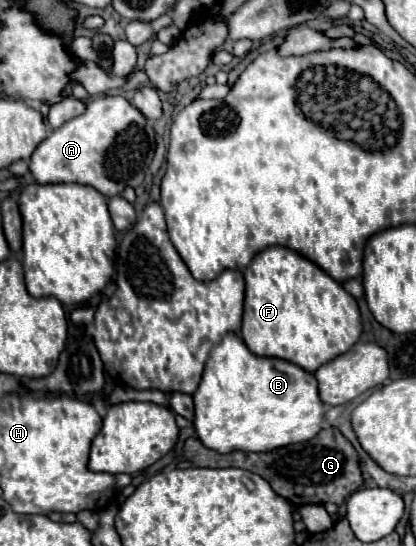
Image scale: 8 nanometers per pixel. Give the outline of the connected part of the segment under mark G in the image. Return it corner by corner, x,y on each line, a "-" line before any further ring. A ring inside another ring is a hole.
325,426
313,440
285,446
273,452
233,452
233,454
217,454
215,450
203,448
199,440
185,442
185,454
189,454
191,460
195,460
197,466
205,468
245,468
249,472
255,472
263,476
271,488
289,500
293,506
303,506
303,504
327,504
333,502
341,506
353,492
357,492
363,486
363,476
361,476
361,460
353,444
333,426

